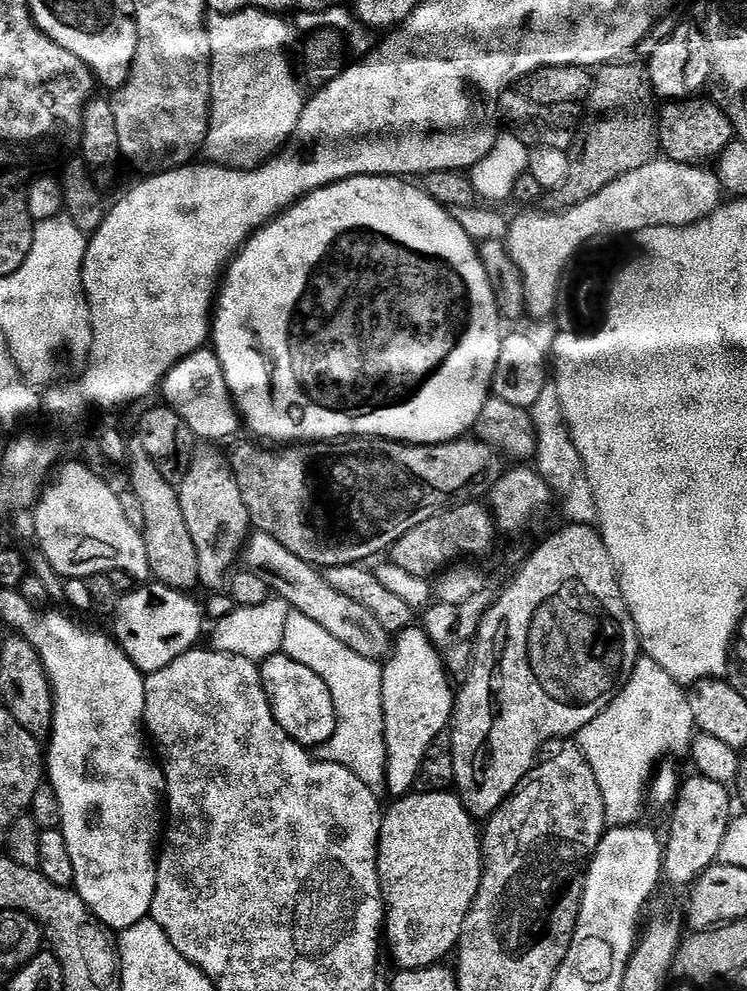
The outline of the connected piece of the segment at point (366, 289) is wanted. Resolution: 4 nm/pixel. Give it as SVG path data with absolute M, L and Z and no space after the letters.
M351 176L345 180L339 180L337 184L314 190L309 196L303 196L301 200L290 205L285 212L275 216L269 224L254 232L252 237L244 243L244 247L232 259L232 263L228 265L214 301L214 319L210 325L210 344L222 366L226 386L232 391L233 401L241 417L246 421L247 427L249 424L258 435L265 436L268 440L288 440L284 442L316 442L312 440L344 442L349 438L379 438L381 440L398 440L401 444L445 444L451 440L467 437L475 429L476 423L480 421L482 406L486 406L492 392L492 380L496 376L498 354L502 354L502 342L506 335L506 328L503 328L505 325L502 323L502 317L496 305L492 283L480 261L477 241L468 236L463 223L457 217L455 220L452 217L455 215L449 209L443 208L433 196L424 191L423 187L416 185L415 188L412 184L415 183L398 176Z

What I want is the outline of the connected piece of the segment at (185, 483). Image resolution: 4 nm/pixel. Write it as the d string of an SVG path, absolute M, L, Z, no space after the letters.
M216 446L197 447L190 470L185 472L178 484L182 514L200 559L200 584L212 588L225 583L224 563L241 555L242 545L249 535L250 507L246 499L242 480L236 477L232 464L219 452Z

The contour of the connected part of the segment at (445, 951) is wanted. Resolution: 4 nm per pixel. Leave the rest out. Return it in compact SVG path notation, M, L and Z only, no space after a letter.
M455 791L451 792L420 792L409 794L397 799L396 804L384 813L384 830L380 834L380 888L384 891L384 903L386 905L386 936L392 939L392 952L400 963L401 969L430 968L439 965L448 955L457 951L460 936L464 933L464 923L472 912L472 904L476 901L476 895L480 892L480 883L484 881L486 867L486 849L482 843L482 832L474 821L472 812L467 803Z

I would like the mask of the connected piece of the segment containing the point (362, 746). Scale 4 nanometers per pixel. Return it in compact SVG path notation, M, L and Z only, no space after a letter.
M293 609L286 622L283 655L302 663L318 674L334 698L336 728L328 742L319 745L317 759L346 765L368 786L381 789L385 785L388 751L385 740L384 706L382 704L383 667L366 659L340 642L322 624Z

